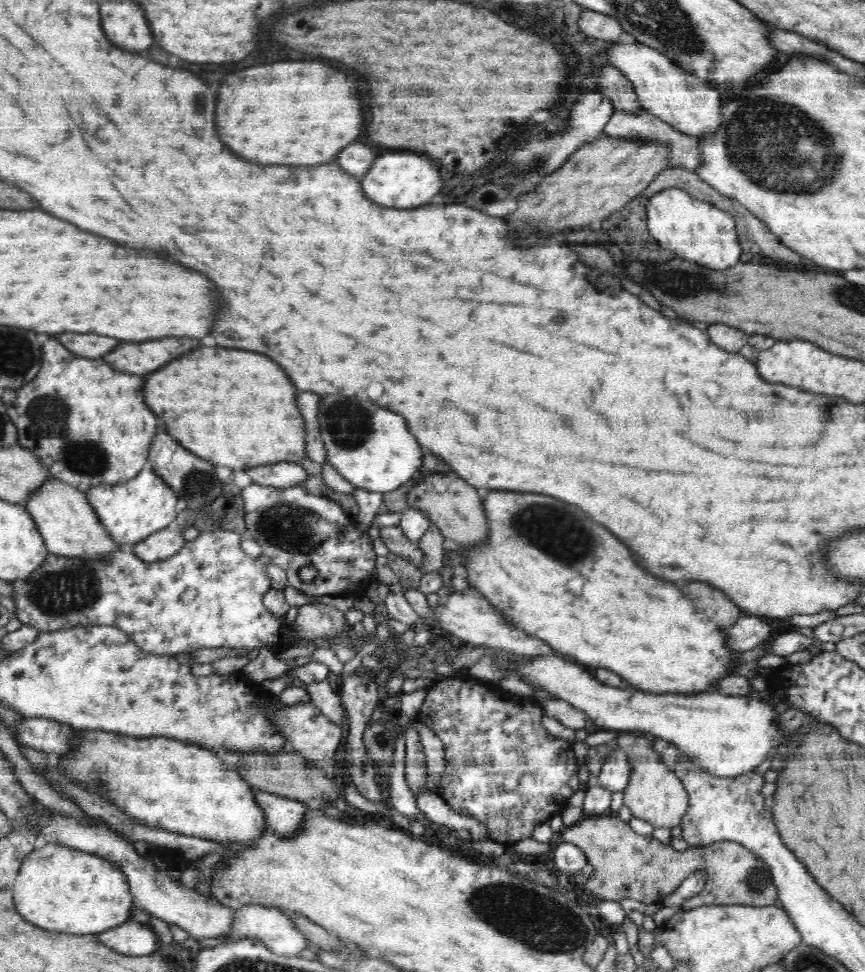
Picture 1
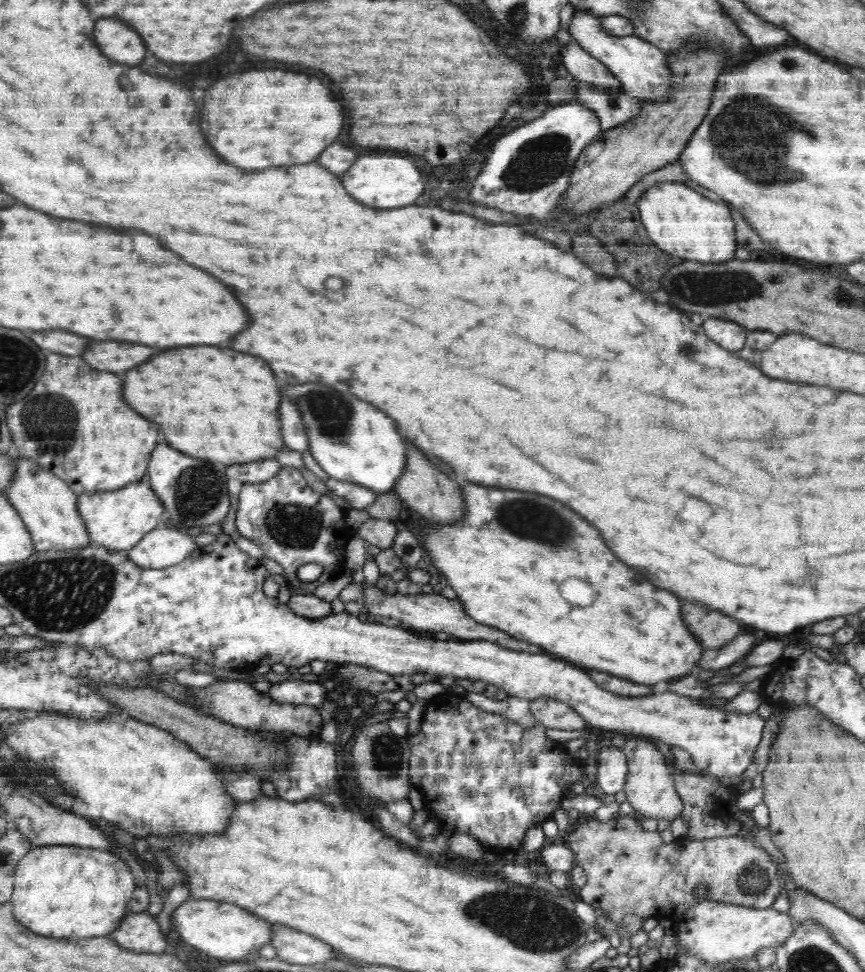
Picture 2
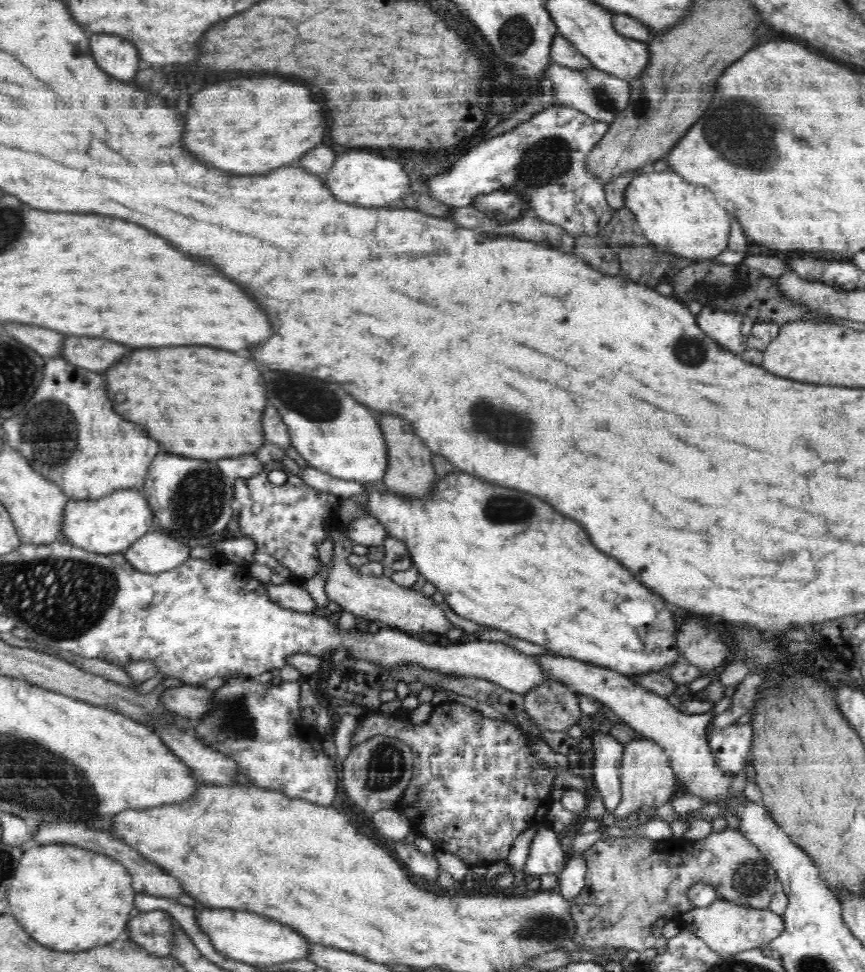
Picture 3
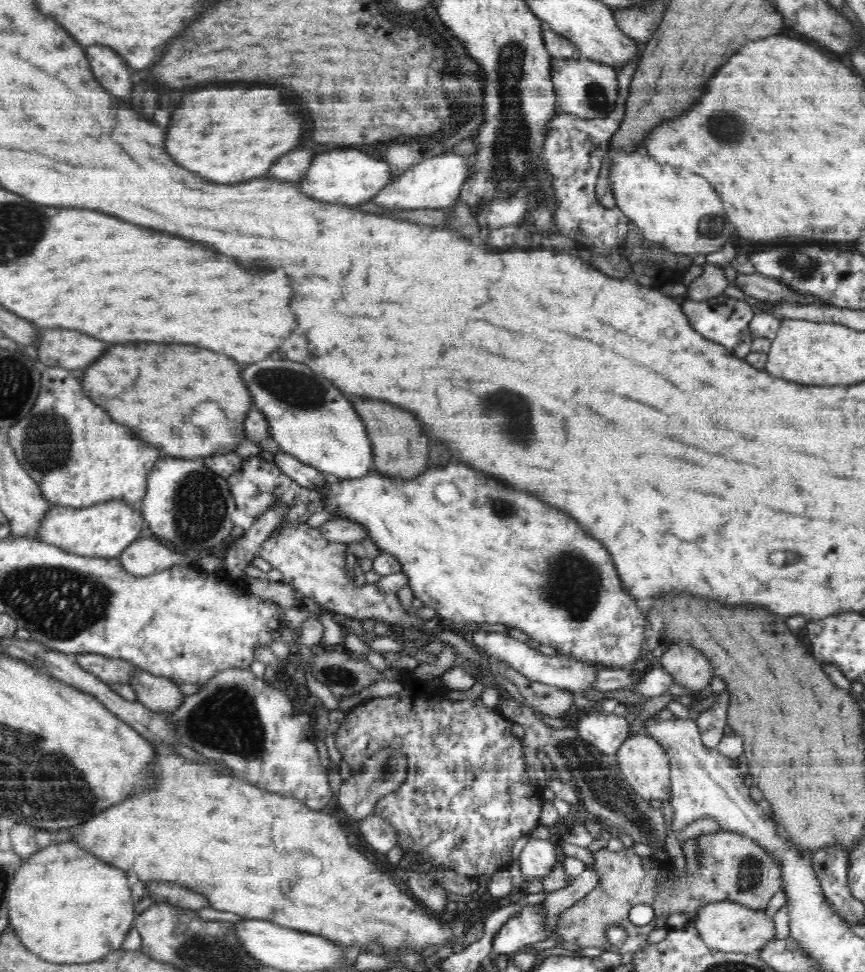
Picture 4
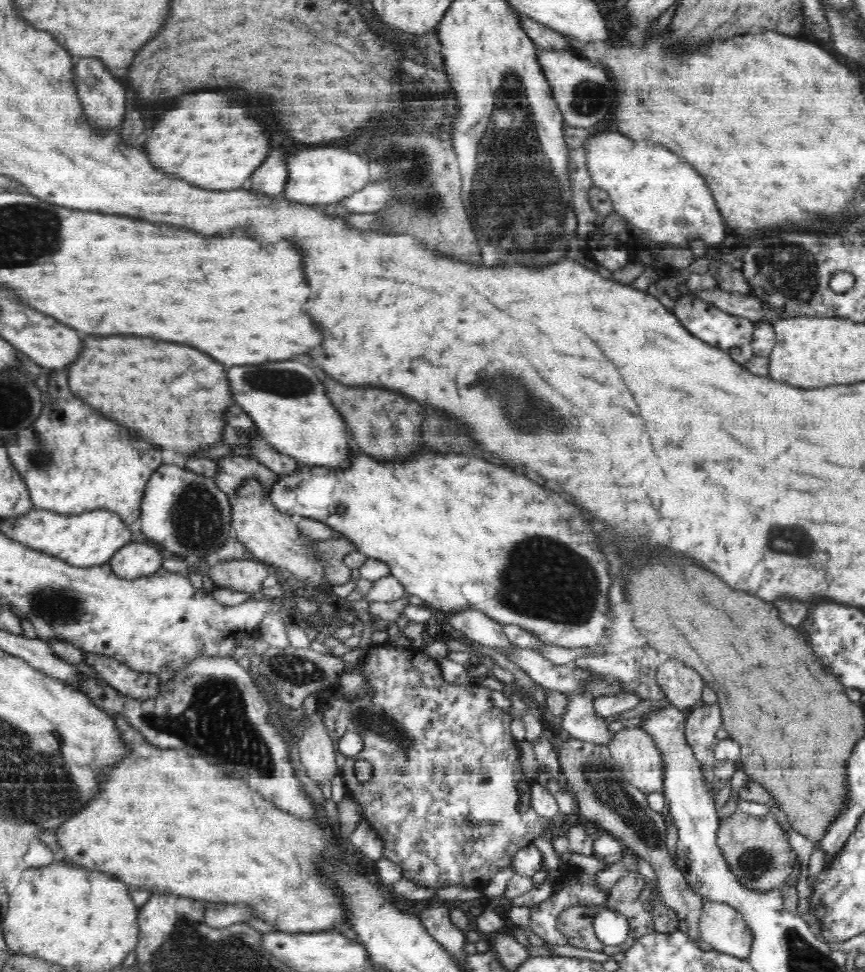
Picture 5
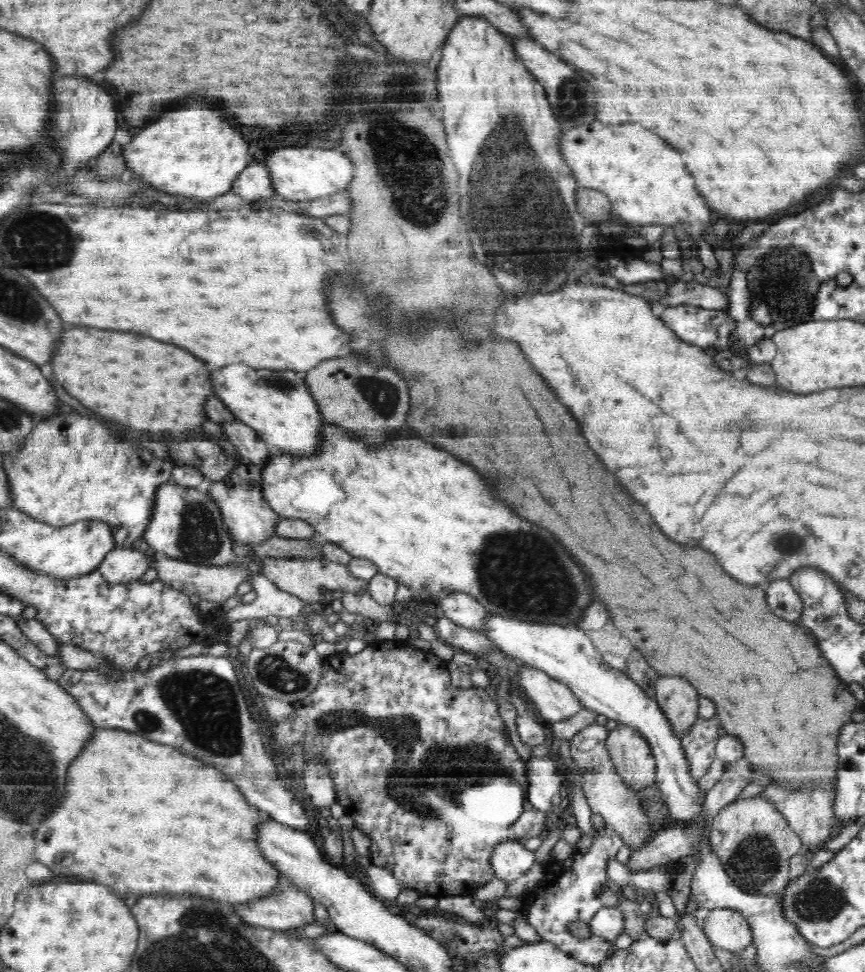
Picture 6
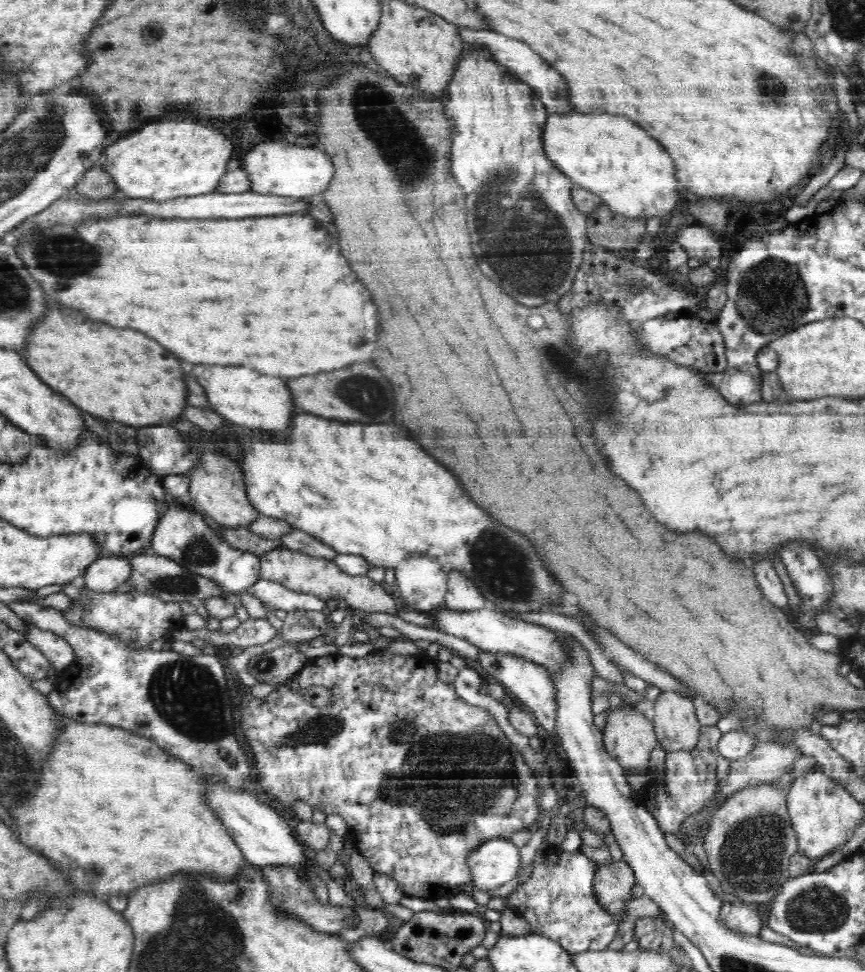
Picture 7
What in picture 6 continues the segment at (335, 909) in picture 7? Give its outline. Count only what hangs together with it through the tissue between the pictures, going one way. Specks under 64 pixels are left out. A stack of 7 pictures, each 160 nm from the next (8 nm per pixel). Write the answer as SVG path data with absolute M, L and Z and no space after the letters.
M282 882L276 892L252 902L234 903L234 911L246 924L285 931L315 922L315 900L294 883Z

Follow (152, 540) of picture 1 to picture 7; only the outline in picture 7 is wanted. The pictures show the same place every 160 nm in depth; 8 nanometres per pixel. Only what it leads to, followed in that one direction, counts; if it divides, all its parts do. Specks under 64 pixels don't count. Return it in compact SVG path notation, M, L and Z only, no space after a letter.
M100 556L84 575L84 584L96 593L116 590L131 578L133 562L129 556Z

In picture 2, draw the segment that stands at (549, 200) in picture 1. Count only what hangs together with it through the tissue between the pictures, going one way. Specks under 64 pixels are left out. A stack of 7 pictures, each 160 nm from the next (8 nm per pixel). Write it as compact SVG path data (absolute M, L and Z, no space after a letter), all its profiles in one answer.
M688 48L686 52L682 50L678 54L665 52L665 55L675 78L672 98L664 104L641 102L643 110L640 116L636 116L634 120L630 120L630 122L624 123L620 127L614 127L607 131L602 130L595 140L586 149L582 150L576 164L573 165L572 172L569 174L565 192L559 198L559 200L562 200L562 204L554 206L558 206L560 210L570 210L570 215L588 215L588 212L598 210L598 206L602 206L606 202L614 202L617 198L620 198L645 174L670 165L670 162L666 162L666 160L674 161L674 158L678 159L682 154L694 131L700 126L704 117L708 115L713 90L718 81L718 76L722 74L724 64L720 64L720 54L716 54L714 51L699 51L697 48L692 48L692 50Z

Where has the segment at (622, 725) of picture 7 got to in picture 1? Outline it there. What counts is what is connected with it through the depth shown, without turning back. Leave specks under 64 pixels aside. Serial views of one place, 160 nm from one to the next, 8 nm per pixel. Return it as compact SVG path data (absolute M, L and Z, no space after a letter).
M624 734L616 742L617 748L627 756L631 768L628 784L623 790L623 802L630 808L632 816L646 820L654 829L678 826L690 801L682 781L658 758L647 735L646 738L638 738Z

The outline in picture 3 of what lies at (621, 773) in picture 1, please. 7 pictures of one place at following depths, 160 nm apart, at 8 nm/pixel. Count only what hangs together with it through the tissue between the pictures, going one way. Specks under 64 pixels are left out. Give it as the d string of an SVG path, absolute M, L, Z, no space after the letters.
M591 732L594 751L593 780L610 814L621 803L620 769L624 744L610 733Z

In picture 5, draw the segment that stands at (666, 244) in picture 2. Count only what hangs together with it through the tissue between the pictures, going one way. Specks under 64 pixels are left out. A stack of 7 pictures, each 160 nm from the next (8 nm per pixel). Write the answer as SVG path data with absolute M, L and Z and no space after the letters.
M614 128L596 132L590 139L591 142L587 145L588 169L593 186L603 188L609 194L614 212L638 226L638 229L642 228L648 239L655 242L672 242L672 246L680 246L680 242L688 240L702 240L710 246L718 245L718 242L724 240L724 218L720 218L720 212L704 178L690 164L684 164L684 160L672 156L668 148L648 148L648 144L635 142Z

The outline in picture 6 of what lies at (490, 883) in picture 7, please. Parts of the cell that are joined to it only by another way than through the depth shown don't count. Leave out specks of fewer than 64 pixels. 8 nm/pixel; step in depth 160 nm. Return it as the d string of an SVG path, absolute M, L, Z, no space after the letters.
M516 840L499 845L490 860L495 877L506 882L526 874L535 862L534 852L527 850Z

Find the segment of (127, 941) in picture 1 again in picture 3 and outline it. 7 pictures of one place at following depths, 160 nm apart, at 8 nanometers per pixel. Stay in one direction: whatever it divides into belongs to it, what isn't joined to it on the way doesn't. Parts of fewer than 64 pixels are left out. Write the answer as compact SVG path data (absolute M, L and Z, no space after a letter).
M161 910L141 912L130 918L125 925L123 937L132 940L156 956L168 956L170 942L174 940L174 922L170 913Z

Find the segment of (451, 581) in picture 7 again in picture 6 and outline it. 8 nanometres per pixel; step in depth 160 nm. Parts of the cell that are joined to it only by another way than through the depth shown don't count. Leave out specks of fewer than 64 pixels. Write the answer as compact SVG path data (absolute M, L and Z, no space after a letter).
M464 594L450 595L439 601L444 617L475 632L482 632L488 612L472 597Z

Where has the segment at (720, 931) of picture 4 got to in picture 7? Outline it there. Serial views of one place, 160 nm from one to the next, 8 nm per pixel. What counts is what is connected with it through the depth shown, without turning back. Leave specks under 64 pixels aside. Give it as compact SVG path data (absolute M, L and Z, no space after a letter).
M723 903L720 908L720 920L724 923L725 928L742 935L758 935L762 930L762 924L766 918L766 908L764 911L758 907L757 903Z

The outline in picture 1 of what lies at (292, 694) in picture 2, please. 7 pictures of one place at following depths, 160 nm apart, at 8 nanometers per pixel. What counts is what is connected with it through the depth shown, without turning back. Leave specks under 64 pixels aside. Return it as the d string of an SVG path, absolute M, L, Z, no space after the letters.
M328 678L321 682L305 685L306 692L310 695L310 703L320 708L324 716L333 723L341 726L342 717L346 717L346 710L342 705L341 696L330 687Z

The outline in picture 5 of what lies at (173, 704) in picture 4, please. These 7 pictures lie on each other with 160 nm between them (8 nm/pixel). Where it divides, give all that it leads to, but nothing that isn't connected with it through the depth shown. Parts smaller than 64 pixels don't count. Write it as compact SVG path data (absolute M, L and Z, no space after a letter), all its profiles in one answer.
M86 653L85 663L100 674L102 680L119 694L136 700L152 700L158 696L158 674L138 672L110 657Z

